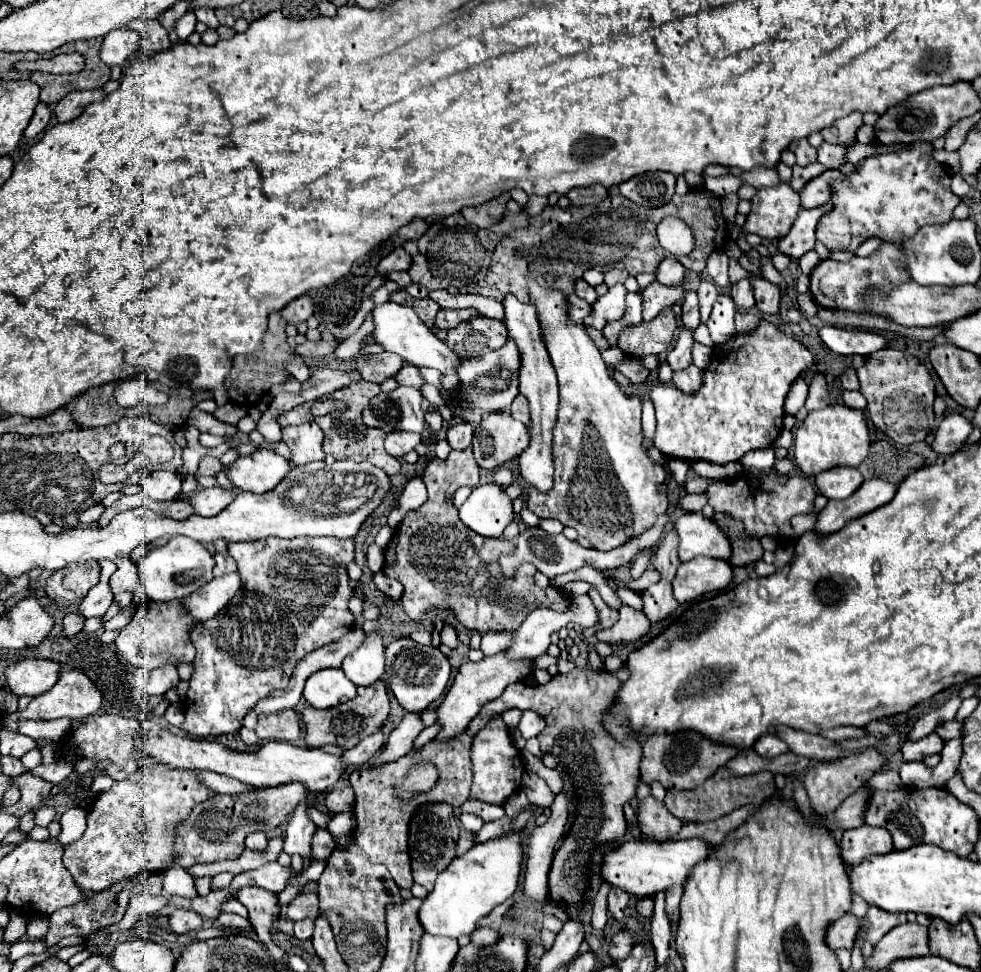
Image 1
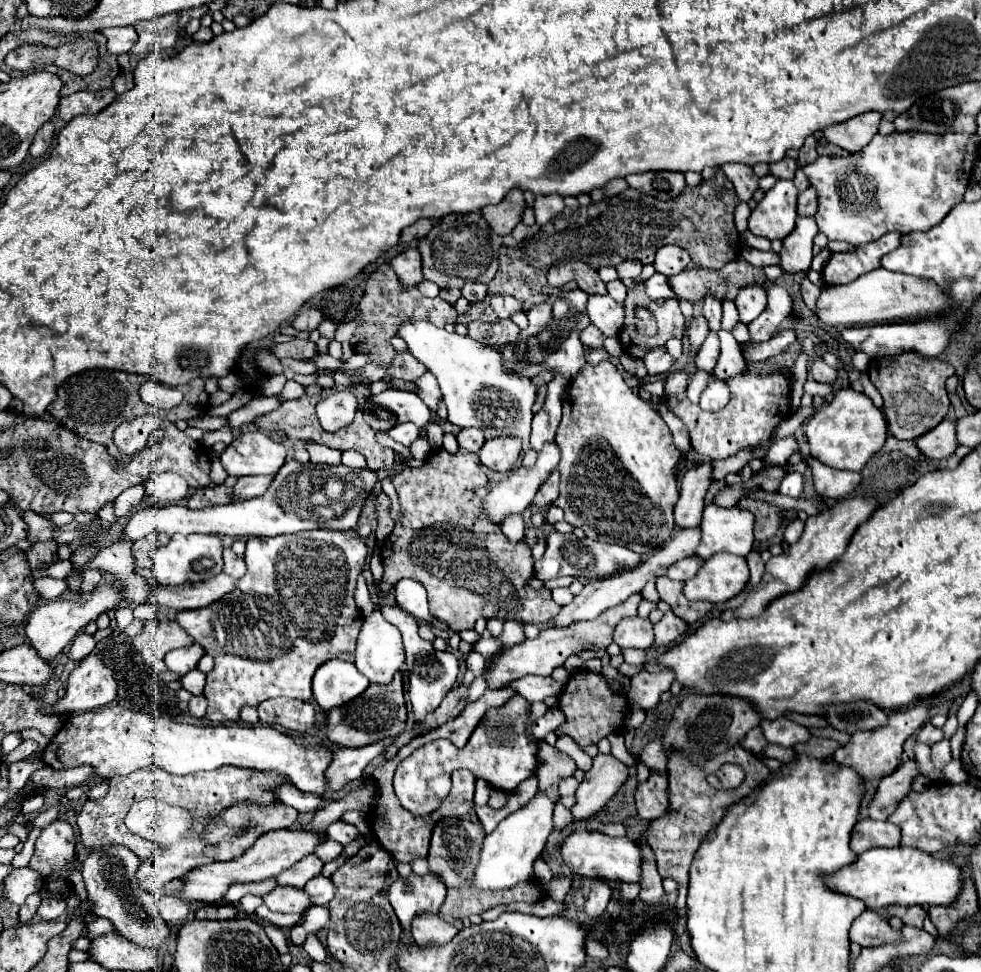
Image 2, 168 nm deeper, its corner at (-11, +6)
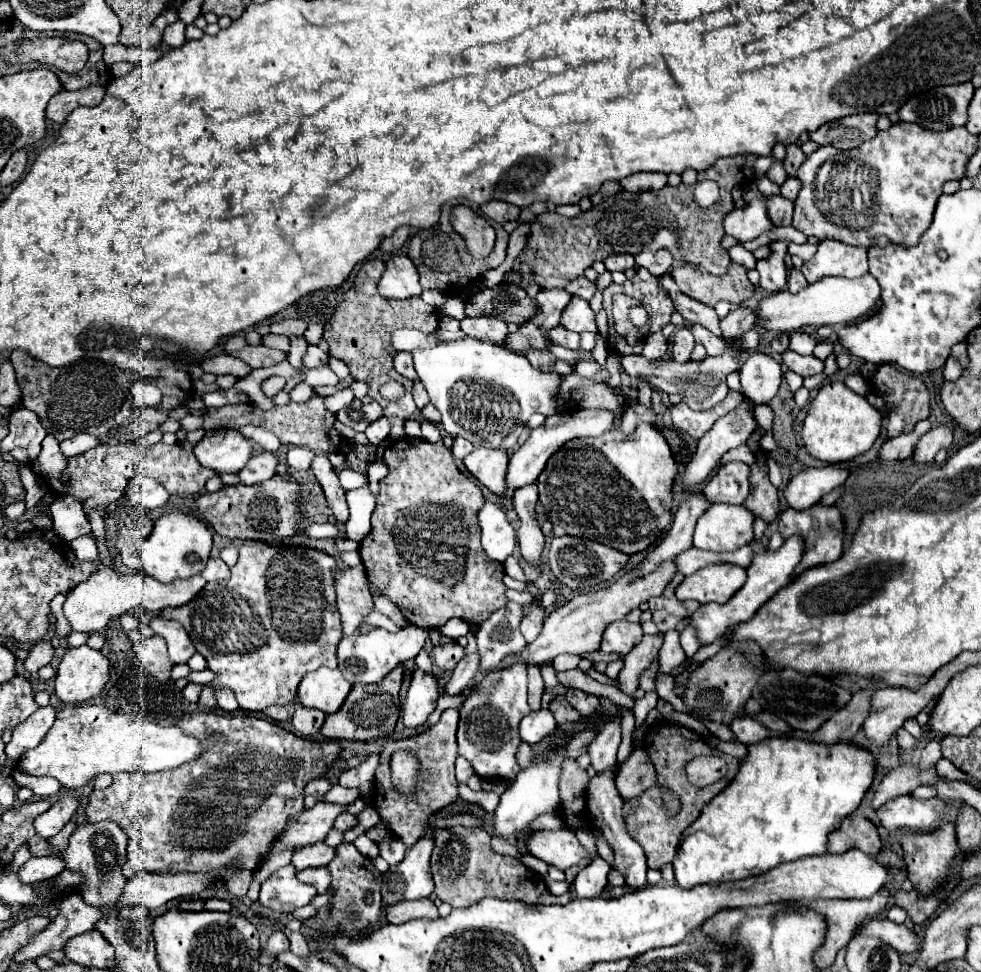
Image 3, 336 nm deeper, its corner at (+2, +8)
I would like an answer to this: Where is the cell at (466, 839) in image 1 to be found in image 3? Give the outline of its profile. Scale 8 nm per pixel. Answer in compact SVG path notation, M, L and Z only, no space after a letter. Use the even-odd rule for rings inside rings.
M458 784L458 792L460 792L460 798L468 804L476 804L480 806L484 812L492 814L498 806L498 800L500 796L496 792L488 792L488 790L480 790L480 792L474 792L470 790L466 784Z

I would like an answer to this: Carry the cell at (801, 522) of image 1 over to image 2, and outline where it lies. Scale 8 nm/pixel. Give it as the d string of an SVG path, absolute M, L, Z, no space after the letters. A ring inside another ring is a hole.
M793 520L793 522L785 528L783 538L785 538L787 544L795 544L795 542L801 538L801 534L803 534L803 522L801 522L801 520Z

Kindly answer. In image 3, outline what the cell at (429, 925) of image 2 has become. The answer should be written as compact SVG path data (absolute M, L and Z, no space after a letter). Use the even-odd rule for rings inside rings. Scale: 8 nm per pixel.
M420 898L420 900L400 902L400 904L390 906L386 910L386 918L388 918L390 924L404 924L404 922L418 920L418 918L436 920L438 918L438 910L436 910L436 904L430 898Z

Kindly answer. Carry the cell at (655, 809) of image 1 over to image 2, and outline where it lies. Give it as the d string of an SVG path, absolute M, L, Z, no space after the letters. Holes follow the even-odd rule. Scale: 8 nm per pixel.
M651 770L649 778L637 786L635 790L635 804L637 812L643 820L655 820L669 810L669 796L667 796L667 774Z

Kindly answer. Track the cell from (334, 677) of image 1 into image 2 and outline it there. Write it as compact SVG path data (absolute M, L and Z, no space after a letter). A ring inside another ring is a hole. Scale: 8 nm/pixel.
M329 660L315 672L313 698L323 710L331 710L363 694L367 686L369 680L359 674L355 664Z

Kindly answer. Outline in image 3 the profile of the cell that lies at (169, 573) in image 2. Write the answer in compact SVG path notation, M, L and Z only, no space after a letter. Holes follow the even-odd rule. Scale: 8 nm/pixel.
M170 512L156 520L148 538L138 542L138 552L144 573L162 584L170 584L178 578L190 578L204 570L204 564L212 550L212 532L208 526L192 514Z

